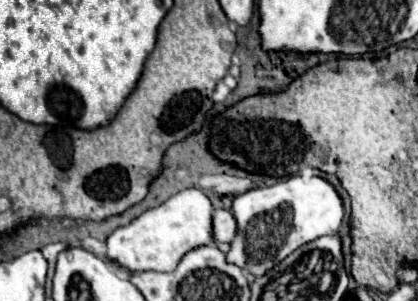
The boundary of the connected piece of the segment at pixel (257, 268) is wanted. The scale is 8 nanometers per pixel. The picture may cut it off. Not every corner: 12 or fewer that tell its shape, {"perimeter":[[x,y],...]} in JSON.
{"perimeter":[[322,178],[234,198],[226,262],[264,276],[334,234],[344,208]]}

